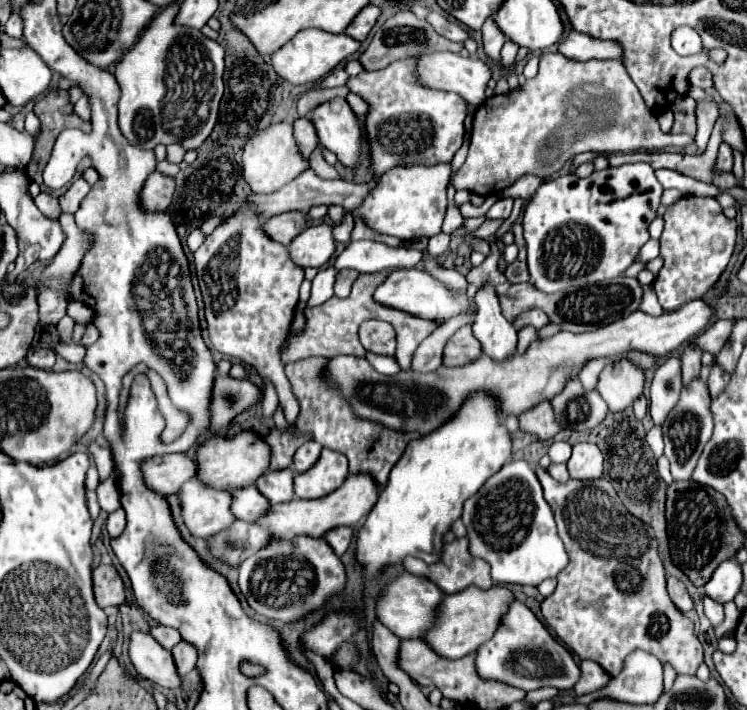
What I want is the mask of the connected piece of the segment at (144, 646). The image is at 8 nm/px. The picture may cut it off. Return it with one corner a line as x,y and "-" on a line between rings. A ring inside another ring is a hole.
133,633
129,643
129,655
135,669
145,679
167,689
181,687
181,677
177,673
173,655
167,649
163,649
153,635

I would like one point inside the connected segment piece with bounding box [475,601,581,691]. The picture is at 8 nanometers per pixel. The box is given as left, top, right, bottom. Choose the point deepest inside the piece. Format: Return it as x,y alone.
523,653

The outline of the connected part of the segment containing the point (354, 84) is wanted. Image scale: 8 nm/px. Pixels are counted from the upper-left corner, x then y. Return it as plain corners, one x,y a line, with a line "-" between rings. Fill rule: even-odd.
417,57
399,59
379,71
361,71
347,83
347,87
369,105
365,133
371,157
369,171
373,177
379,177
379,173
397,165
413,167
451,163
453,155
463,145
465,117
475,111
475,105
467,103
457,93
423,87
417,81
417,63

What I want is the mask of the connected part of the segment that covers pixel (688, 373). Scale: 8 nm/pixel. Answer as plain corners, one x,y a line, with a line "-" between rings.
687,345
681,355
683,385
689,385
691,379
699,377
699,369
701,369
701,353
699,353
699,349
691,349
691,345

